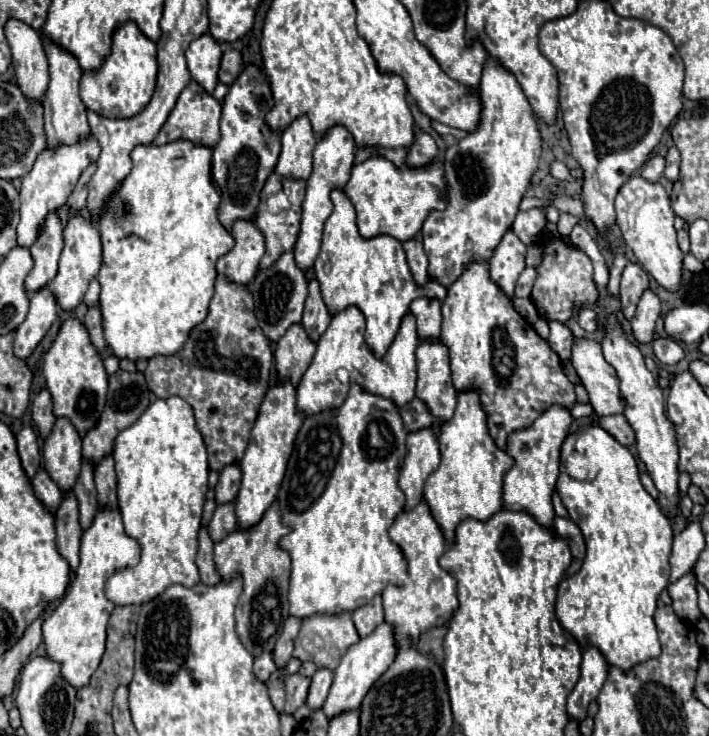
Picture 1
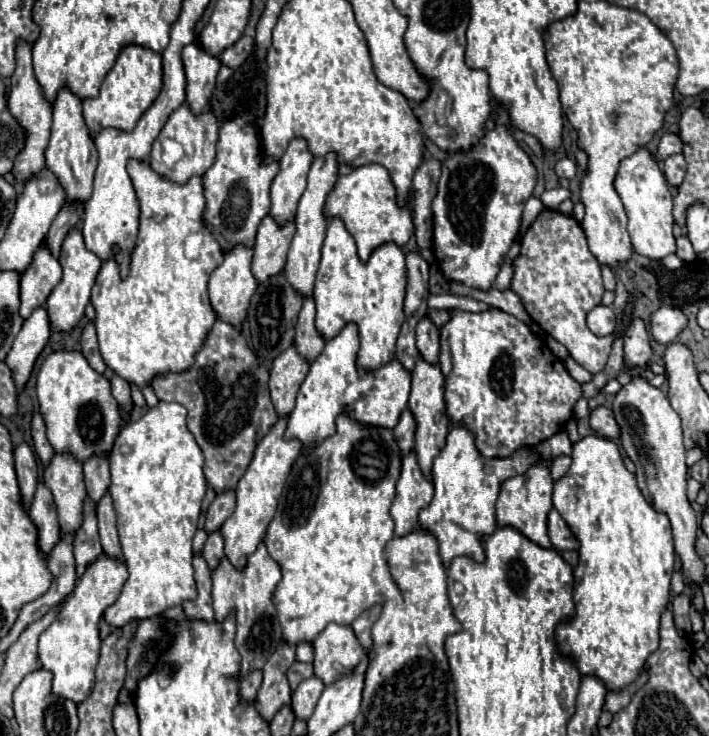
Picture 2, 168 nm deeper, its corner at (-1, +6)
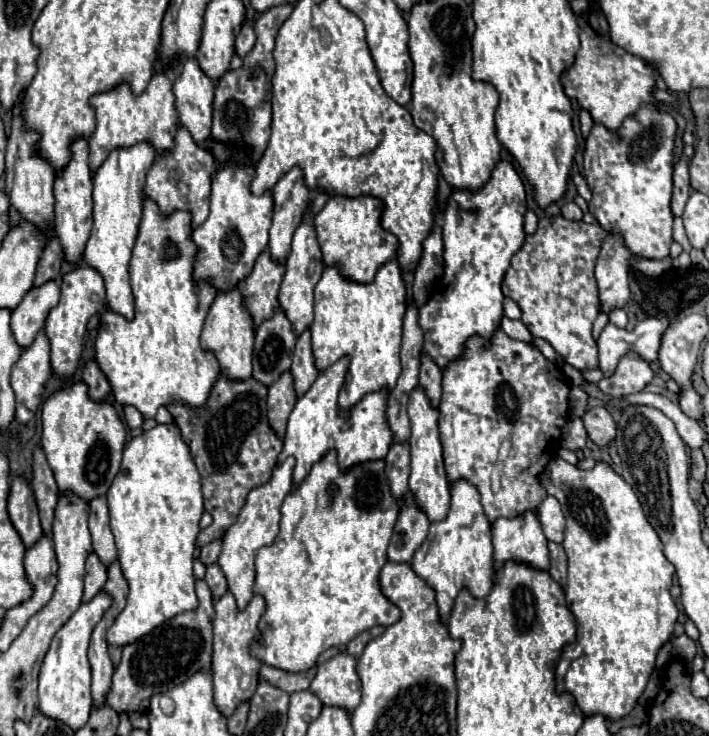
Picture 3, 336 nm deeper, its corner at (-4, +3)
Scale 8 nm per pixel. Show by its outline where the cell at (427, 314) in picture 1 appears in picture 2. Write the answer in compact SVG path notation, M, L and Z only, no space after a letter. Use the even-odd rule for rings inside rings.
M423 316L417 322L417 350L427 362L439 360L439 328L429 316Z

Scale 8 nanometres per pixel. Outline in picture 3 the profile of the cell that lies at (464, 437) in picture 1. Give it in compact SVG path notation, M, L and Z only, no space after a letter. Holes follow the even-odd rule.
M456 481L450 487L450 513L444 521L432 523L428 531L428 539L422 543L422 547L416 551L412 559L412 571L424 579L436 593L438 603L438 615L440 621L446 623L446 619L452 613L456 595L466 589L472 597L484 599L492 589L492 577L494 577L494 563L492 563L492 527L482 511L480 495L476 487L472 487L468 481Z

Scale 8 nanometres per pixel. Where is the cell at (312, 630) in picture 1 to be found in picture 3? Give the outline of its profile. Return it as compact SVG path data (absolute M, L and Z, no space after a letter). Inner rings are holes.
M346 651L316 667L316 675L308 687L322 705L354 713L360 703L360 677L356 673L356 659Z

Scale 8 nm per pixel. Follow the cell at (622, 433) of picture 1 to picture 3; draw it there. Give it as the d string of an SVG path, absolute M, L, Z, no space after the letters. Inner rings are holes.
M604 407L588 409L582 421L584 421L584 429L588 437L600 447L606 447L616 435L616 423L612 421L610 413Z

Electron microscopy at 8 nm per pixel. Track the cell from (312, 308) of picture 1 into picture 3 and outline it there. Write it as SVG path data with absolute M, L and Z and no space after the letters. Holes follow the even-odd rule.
M304 331L296 341L296 351L294 351L290 373L292 373L292 379L294 379L296 397L302 397L318 377L318 369L314 365L314 355L312 355L308 331Z

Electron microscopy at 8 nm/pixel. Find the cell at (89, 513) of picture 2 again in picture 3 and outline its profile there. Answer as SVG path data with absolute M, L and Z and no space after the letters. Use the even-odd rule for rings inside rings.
M92 553L88 557L88 561L86 561L86 577L84 577L84 597L82 597L82 603L88 603L94 595L98 595L102 591L104 583L106 583L106 567Z

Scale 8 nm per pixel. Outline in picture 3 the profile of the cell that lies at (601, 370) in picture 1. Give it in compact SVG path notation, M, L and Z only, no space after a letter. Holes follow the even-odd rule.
M558 215L558 217L544 217L544 219L540 219L536 233L534 233L534 235L528 235L528 237L524 239L524 245L522 245L520 251L512 257L512 265L510 265L510 269L506 271L504 279L502 279L502 293L508 295L512 301L516 301L516 305L518 305L520 311L522 311L522 323L528 327L528 331L532 331L534 337L540 337L540 339L548 341L548 343L556 349L556 353L562 355L562 359L564 359L568 365L576 367L576 369L596 369L596 367L598 367L598 347L596 347L596 341L592 339L592 323L594 323L594 319L596 319L598 313L600 313L600 301L596 299L594 265L596 265L596 259L598 259L602 241L604 241L606 237L608 237L608 231L604 231L598 223L588 225L588 223L584 223L584 221L568 221L568 219L564 219L562 215Z

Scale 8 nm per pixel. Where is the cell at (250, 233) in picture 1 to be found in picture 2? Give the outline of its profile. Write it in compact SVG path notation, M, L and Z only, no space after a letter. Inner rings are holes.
M237 244L229 252L225 252L223 264L219 264L209 276L209 298L213 310L217 312L217 316L221 316L223 320L231 322L237 328L241 328L249 308L249 300L257 288L257 280L251 272L251 258L253 258L253 246Z

